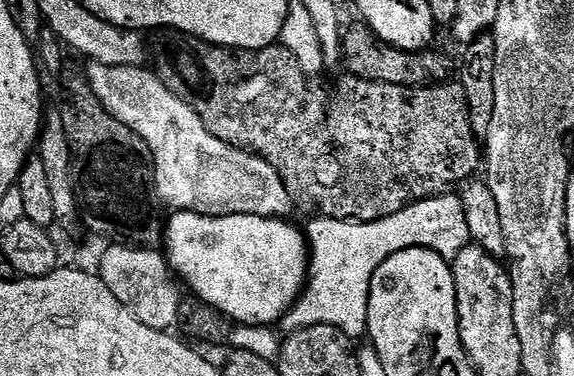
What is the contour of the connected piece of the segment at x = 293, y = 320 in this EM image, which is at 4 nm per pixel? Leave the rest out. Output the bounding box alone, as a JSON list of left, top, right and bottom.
[281,195,471,339]

